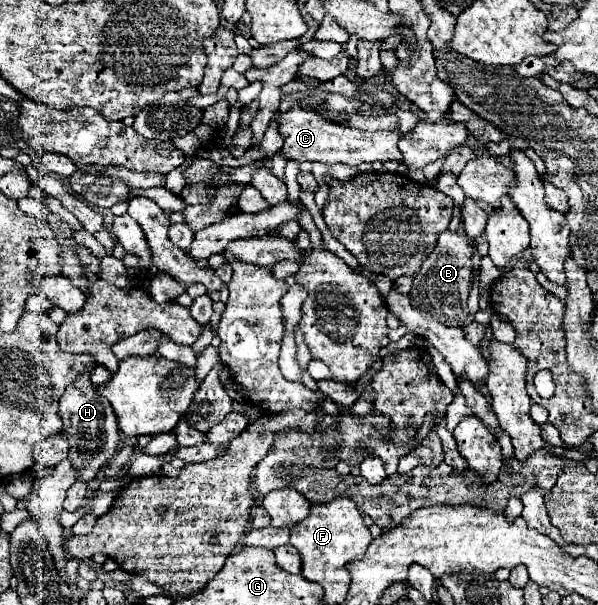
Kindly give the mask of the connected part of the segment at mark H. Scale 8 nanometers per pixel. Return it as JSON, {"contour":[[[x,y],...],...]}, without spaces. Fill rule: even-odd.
{"contour":[[[84,371],[82,375],[76,377],[76,383],[70,383],[64,389],[64,395],[60,397],[60,411],[58,415],[64,421],[64,435],[70,443],[70,453],[68,457],[72,459],[72,465],[80,471],[80,481],[90,481],[96,477],[100,467],[106,467],[110,459],[118,451],[118,423],[116,415],[112,411],[112,405],[104,395],[100,395],[100,387],[92,385],[90,381],[90,371]]]}

